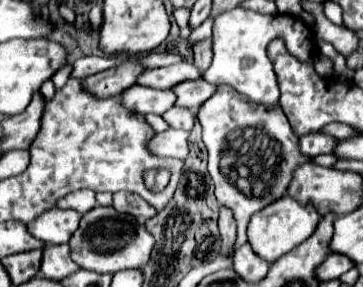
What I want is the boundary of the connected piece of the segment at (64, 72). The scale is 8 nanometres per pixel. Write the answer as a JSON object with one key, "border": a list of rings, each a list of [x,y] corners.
{"border":[[[65,63],[61,69],[57,69],[57,71],[53,73],[51,81],[55,83],[55,87],[57,87],[57,89],[61,89],[61,87],[67,83],[67,79],[71,77],[71,69],[73,69],[73,67],[71,67],[71,63]]]}

